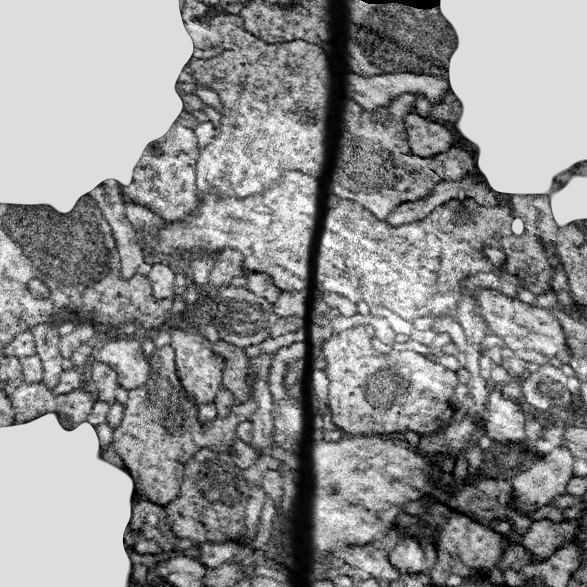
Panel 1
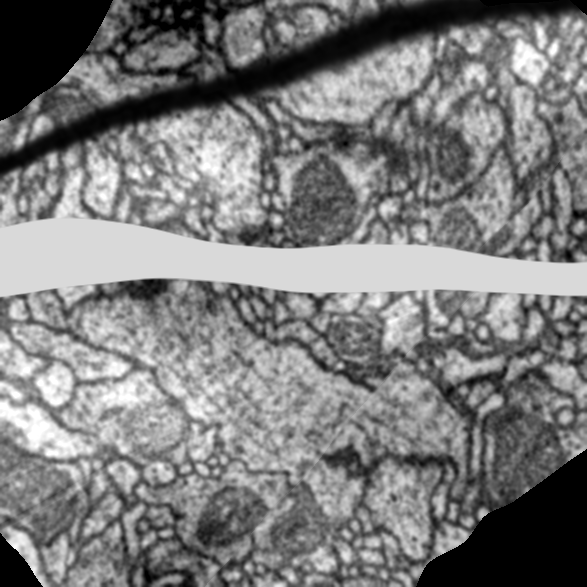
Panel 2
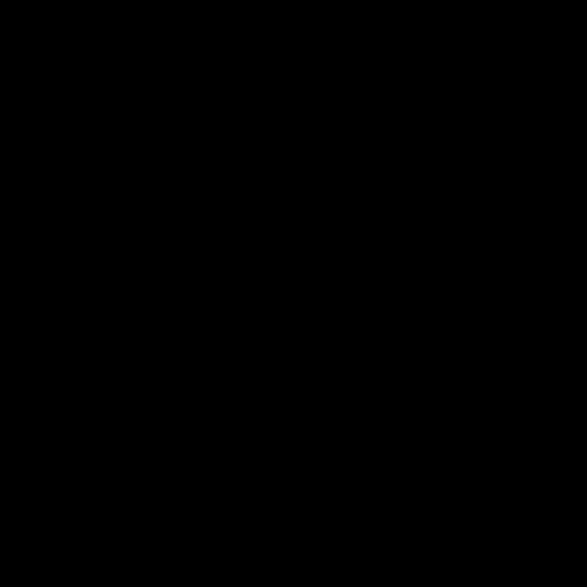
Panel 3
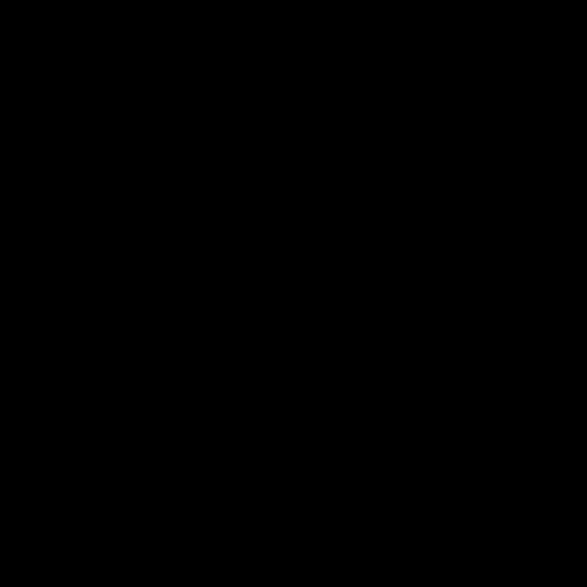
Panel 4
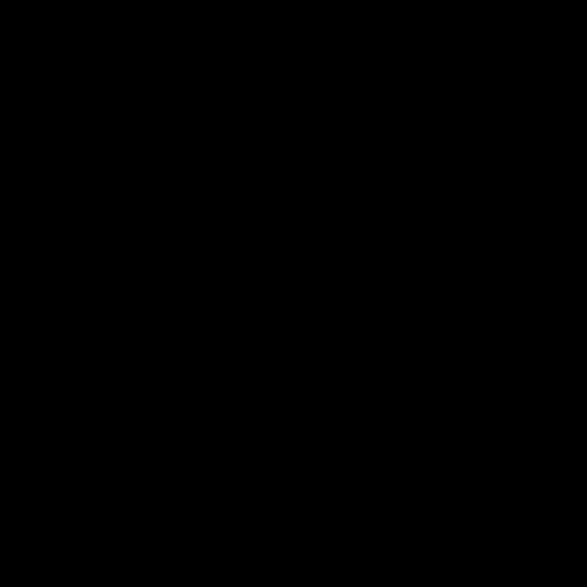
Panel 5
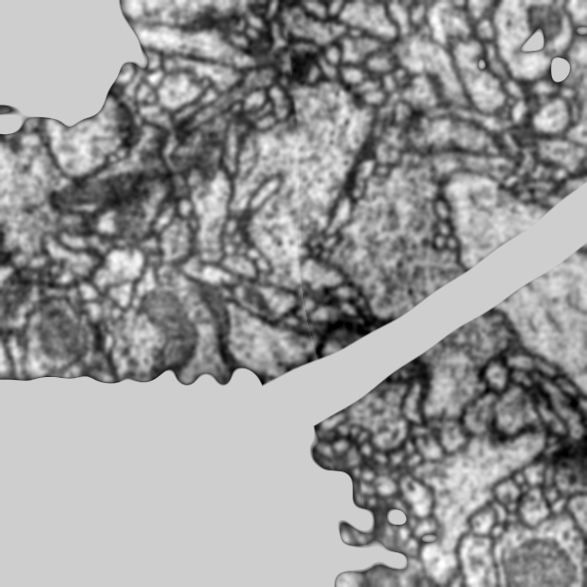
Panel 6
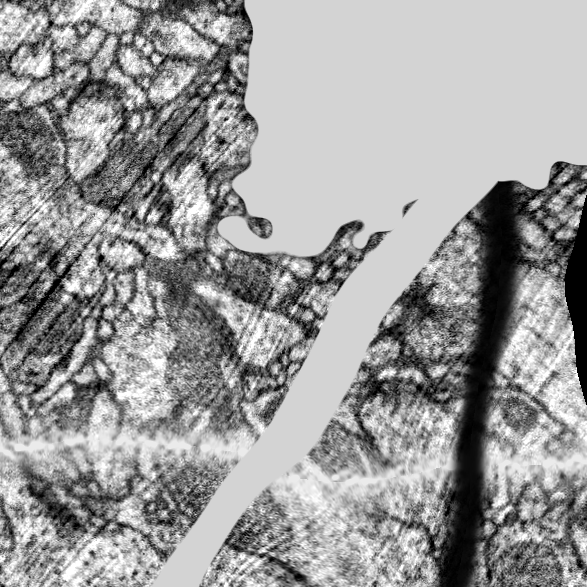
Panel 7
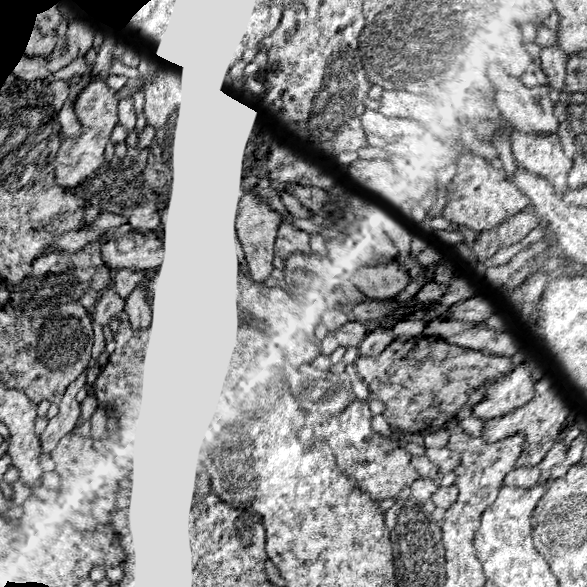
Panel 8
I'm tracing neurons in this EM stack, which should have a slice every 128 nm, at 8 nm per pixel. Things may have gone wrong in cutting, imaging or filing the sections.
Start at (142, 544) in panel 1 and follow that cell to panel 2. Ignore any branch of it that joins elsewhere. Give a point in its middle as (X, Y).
(529, 140)

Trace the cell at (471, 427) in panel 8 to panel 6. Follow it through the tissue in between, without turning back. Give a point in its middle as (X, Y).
(452, 437)

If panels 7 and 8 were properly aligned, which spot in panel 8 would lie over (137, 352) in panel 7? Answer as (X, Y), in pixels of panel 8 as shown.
(131, 356)

